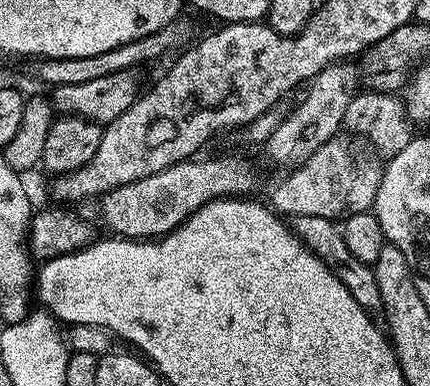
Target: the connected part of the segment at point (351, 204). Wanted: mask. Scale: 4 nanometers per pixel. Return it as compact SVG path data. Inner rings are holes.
M340 133L290 173L284 174L287 176L271 191L270 206L283 217L312 215L333 220L371 211L384 168L384 164L375 163L374 158L376 156L368 150L364 140Z

